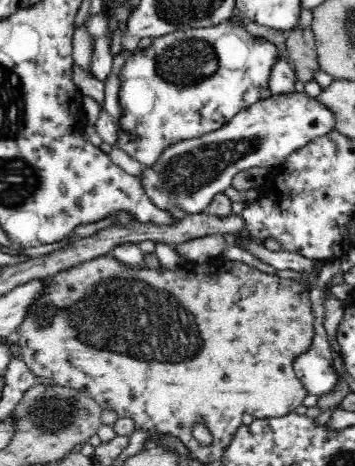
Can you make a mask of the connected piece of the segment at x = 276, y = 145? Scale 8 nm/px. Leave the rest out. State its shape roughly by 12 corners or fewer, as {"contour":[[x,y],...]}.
{"contour":[[305,92],[273,95],[167,147],[149,200],[201,213],[239,171],[337,131]]}

